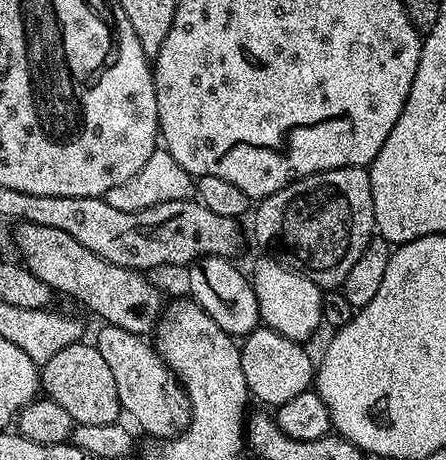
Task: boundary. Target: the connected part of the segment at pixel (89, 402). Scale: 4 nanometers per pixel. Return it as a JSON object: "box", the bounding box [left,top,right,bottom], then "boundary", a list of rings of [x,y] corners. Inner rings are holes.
{"box":[39,340,123,426],"boundary":[[[82,340],[73,342],[63,352],[55,352],[39,370],[41,390],[44,397],[55,400],[71,415],[71,420],[78,426],[83,424],[111,424],[122,417],[123,411],[119,400],[119,388],[115,388],[115,372],[99,356],[96,345]]]}

